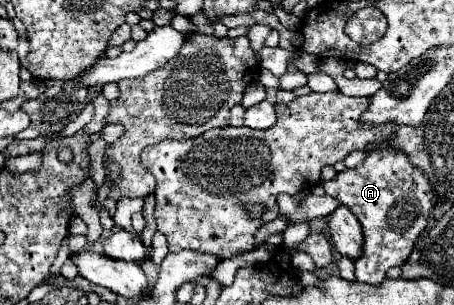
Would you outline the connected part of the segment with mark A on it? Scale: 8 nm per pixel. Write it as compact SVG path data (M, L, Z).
M392 149L372 151L360 167L346 169L332 181L322 179L320 185L328 195L338 197L362 223L366 243L362 257L356 261L356 281L368 285L380 285L390 267L398 267L408 259L434 211L434 193L426 175L410 165L404 153Z

